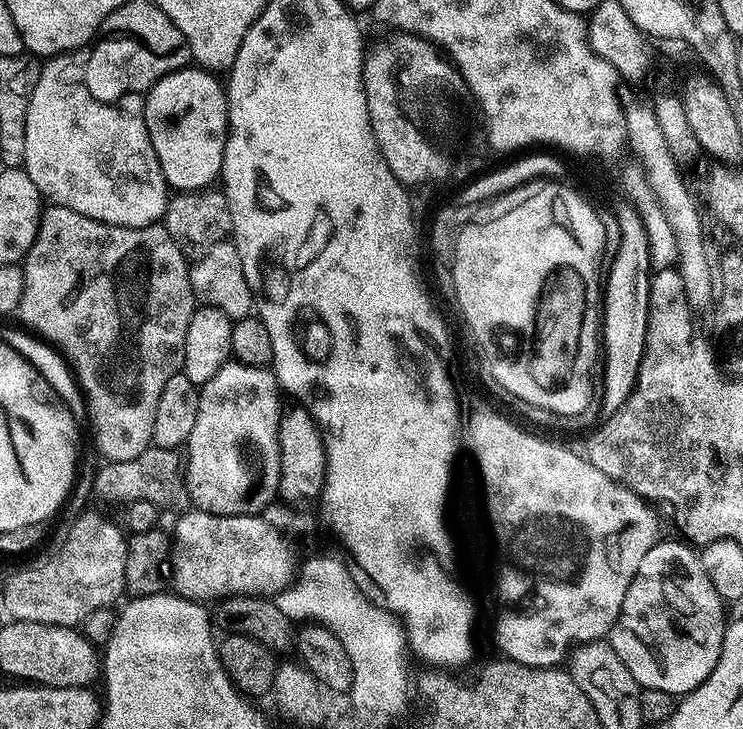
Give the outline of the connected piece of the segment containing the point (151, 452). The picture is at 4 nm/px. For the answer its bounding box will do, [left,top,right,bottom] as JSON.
[92,446,189,510]

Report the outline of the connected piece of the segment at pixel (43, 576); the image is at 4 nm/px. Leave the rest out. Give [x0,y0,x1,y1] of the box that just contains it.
[4,512,128,628]

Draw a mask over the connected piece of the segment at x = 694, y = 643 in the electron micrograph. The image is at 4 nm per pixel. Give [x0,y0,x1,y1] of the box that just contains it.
[610,539,726,698]

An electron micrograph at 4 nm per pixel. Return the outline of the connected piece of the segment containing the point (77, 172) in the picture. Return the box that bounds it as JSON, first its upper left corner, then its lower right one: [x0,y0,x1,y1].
[24,47,170,228]

